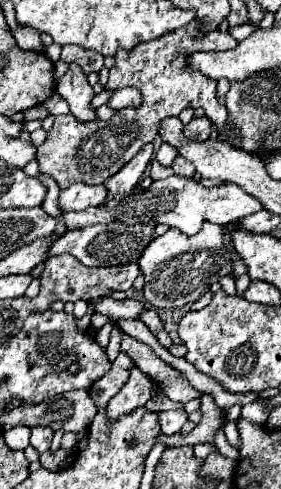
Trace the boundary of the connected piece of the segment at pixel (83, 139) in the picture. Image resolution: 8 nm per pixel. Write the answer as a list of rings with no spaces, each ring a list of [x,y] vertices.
[[[198,20],[186,24],[184,32],[172,32],[170,36],[160,36],[150,44],[138,44],[134,52],[120,52],[114,68],[110,70],[108,84],[104,90],[118,88],[136,88],[142,94],[140,106],[128,106],[116,110],[110,120],[92,120],[92,122],[76,122],[72,114],[56,116],[54,126],[50,128],[46,142],[38,146],[38,164],[40,172],[52,176],[60,188],[68,188],[74,182],[84,184],[104,184],[112,174],[116,174],[126,162],[132,160],[138,150],[152,142],[158,134],[158,128],[164,118],[178,116],[184,108],[204,108],[206,116],[212,120],[216,134],[222,142],[238,148],[236,140],[230,138],[228,130],[228,110],[216,100],[216,80],[206,80],[200,72],[190,72],[190,68],[182,68],[182,60],[196,50],[230,50],[236,46],[236,40],[228,32],[210,30],[200,36]]]

